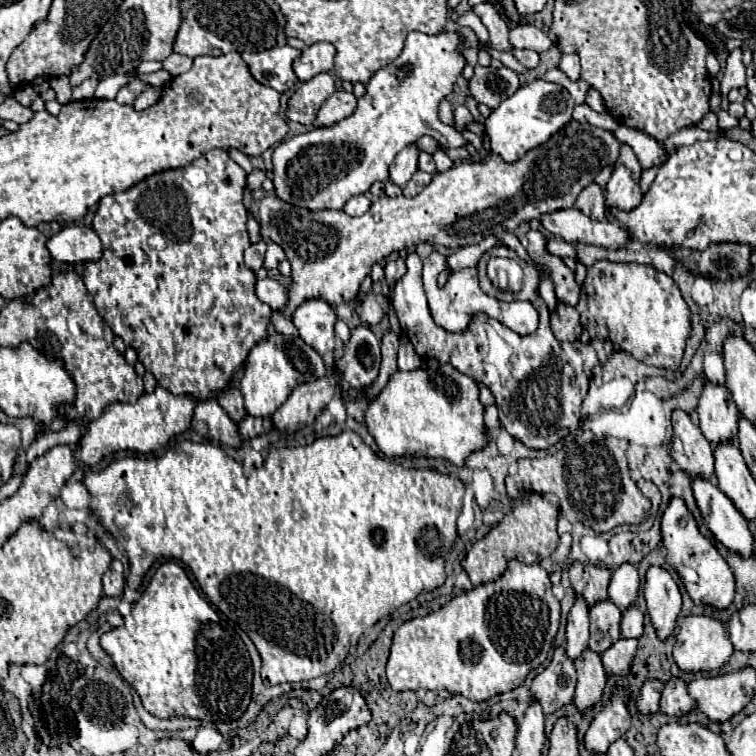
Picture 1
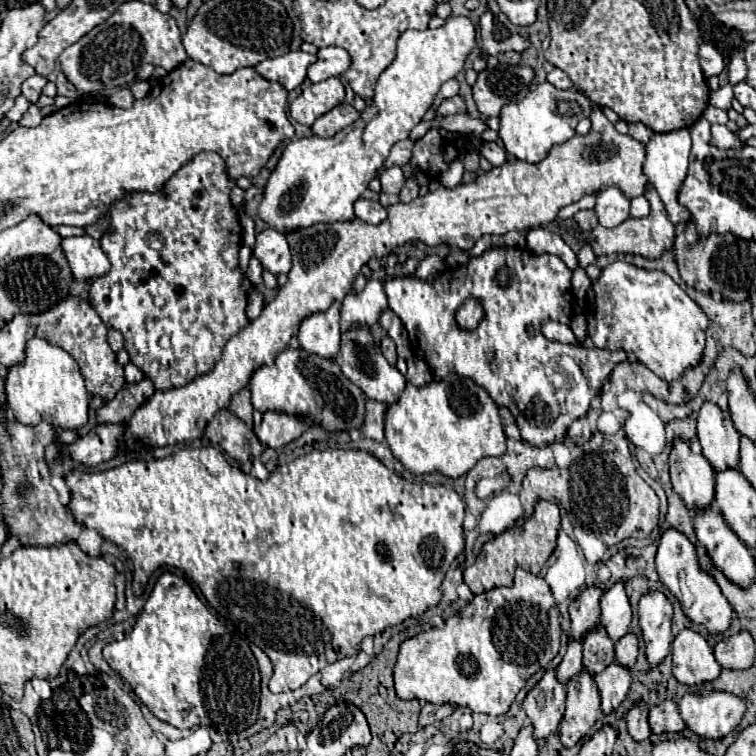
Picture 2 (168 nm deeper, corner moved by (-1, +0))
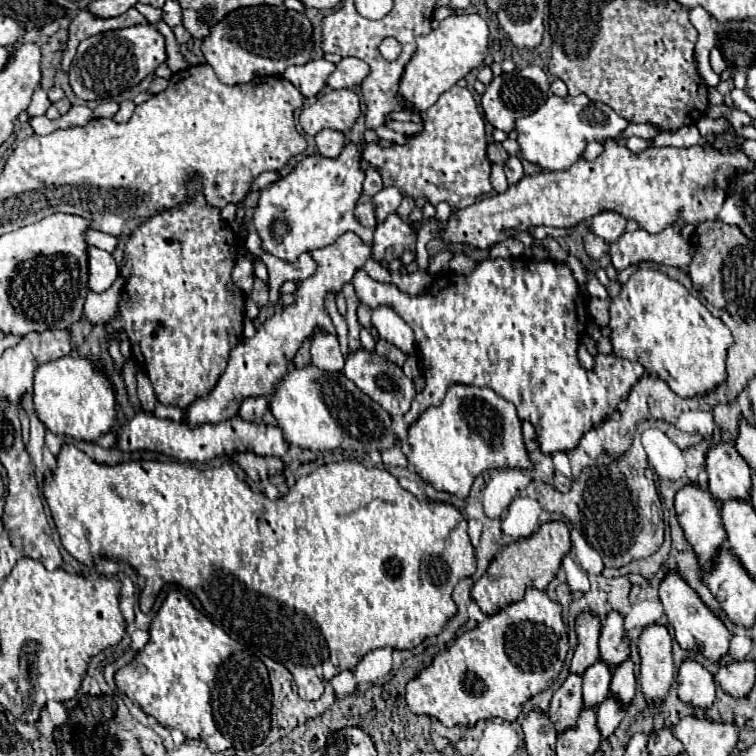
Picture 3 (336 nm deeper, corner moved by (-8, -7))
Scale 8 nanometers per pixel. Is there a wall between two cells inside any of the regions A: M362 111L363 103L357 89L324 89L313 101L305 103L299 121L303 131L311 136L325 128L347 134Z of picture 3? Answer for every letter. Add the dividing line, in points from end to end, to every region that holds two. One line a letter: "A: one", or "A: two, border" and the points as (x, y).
A: one

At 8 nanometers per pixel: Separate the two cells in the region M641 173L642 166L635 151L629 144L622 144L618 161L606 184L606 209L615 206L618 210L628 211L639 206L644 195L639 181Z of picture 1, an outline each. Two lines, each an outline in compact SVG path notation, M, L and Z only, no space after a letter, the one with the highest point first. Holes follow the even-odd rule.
M622 144L620 147L620 153L618 161L624 164L626 168L632 169L632 173L635 174L635 178L640 178L642 173L642 166L635 154L635 151L629 144Z
M619 161L614 165L606 190L606 209L615 206L618 210L633 210L643 200L639 178L635 178L632 169L626 168Z

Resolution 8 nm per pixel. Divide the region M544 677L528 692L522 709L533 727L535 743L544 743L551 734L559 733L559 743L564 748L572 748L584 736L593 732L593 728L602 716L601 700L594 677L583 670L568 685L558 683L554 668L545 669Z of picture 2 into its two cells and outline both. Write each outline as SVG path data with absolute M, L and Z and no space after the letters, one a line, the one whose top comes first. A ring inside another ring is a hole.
M554 668L545 669L544 677L528 692L523 701L522 709L533 727L535 743L544 743L551 734L559 733L559 724L562 720L566 706L566 685L558 683Z
M583 670L566 685L566 706L559 724L559 743L572 748L593 728L602 716L601 700L594 677Z

